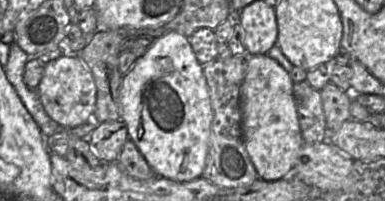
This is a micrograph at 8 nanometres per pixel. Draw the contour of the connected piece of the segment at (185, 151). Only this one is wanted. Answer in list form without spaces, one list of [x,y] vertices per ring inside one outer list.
[[[169,32],[154,40],[150,49],[123,76],[119,110],[120,120],[127,126],[129,139],[157,176],[180,183],[202,177],[210,146],[214,112],[204,66],[197,60],[186,36]]]

